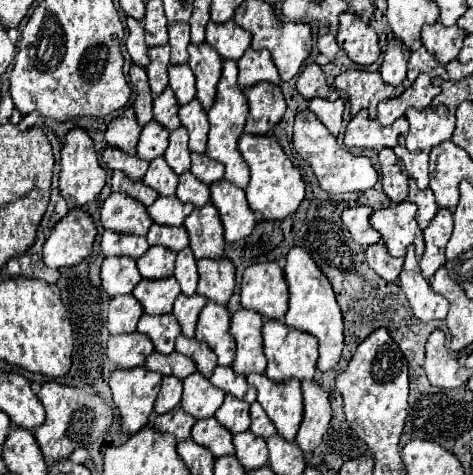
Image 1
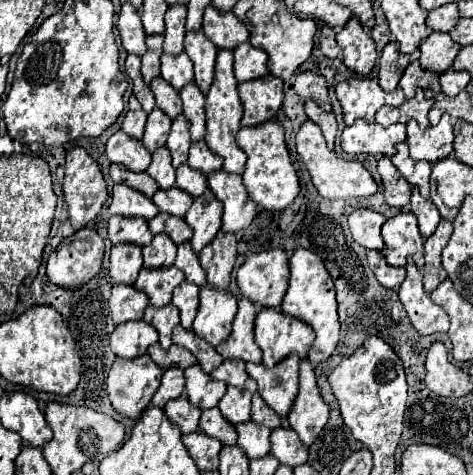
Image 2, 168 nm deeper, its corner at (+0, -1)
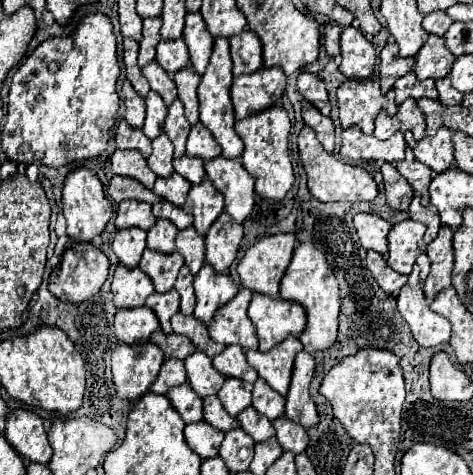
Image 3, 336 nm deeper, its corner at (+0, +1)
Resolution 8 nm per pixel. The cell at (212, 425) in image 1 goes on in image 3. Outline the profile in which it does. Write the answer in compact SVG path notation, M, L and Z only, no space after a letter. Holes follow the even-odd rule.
M216 395L204 399L204 421L220 431L232 431L232 429L240 427L240 423L226 413L226 409L222 407L222 403Z

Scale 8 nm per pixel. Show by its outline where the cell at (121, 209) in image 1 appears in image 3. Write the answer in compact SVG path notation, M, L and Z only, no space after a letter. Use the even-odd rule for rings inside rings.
M122 175L112 177L112 181L108 185L108 195L116 203L120 203L124 199L136 199L136 201L146 201L146 203L154 205L154 203L160 201L150 189L140 185L136 179L128 179L128 177L122 177Z

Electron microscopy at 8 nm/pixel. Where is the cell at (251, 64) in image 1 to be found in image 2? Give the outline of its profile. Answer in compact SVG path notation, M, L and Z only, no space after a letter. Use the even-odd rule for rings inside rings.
M248 41L234 49L234 75L236 81L250 81L268 75L266 51L252 47Z

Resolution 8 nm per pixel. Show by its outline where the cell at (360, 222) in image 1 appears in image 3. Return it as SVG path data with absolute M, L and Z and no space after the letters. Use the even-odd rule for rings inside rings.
M358 213L354 217L354 227L358 231L358 237L360 237L360 243L364 249L378 251L380 255L384 255L388 251L388 245L386 245L386 235L390 231L388 221L384 221L378 215L372 215L372 213Z

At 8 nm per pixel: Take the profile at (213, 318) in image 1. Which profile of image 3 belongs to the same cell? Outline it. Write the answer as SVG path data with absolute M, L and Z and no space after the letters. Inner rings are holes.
M204 263L202 269L194 275L194 289L196 289L194 315L206 325L212 321L218 307L222 307L238 293L236 283L226 273L216 273L208 263Z

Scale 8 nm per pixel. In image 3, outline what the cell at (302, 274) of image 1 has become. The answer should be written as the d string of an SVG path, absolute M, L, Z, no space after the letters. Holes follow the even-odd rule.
M300 243L294 249L292 261L280 281L280 297L288 301L296 301L306 309L306 329L298 337L300 343L304 345L304 351L316 353L334 345L338 331L338 313L340 313L338 281L332 269L328 267L324 253L316 249L312 243Z

